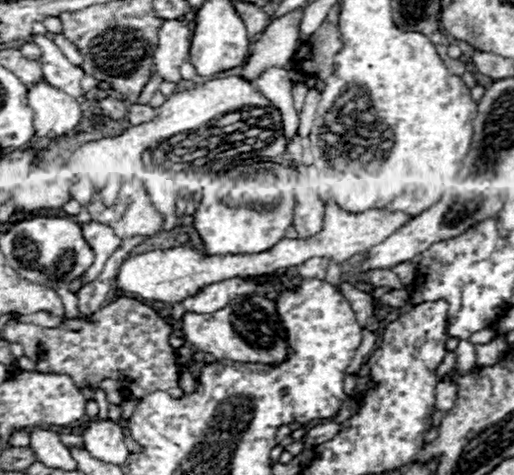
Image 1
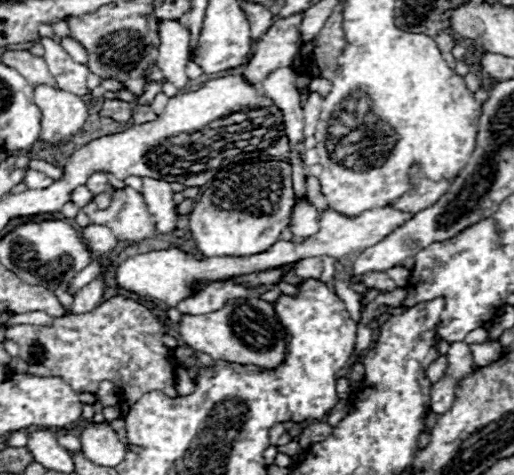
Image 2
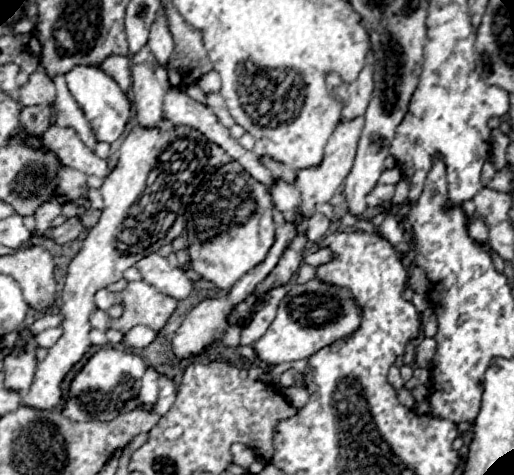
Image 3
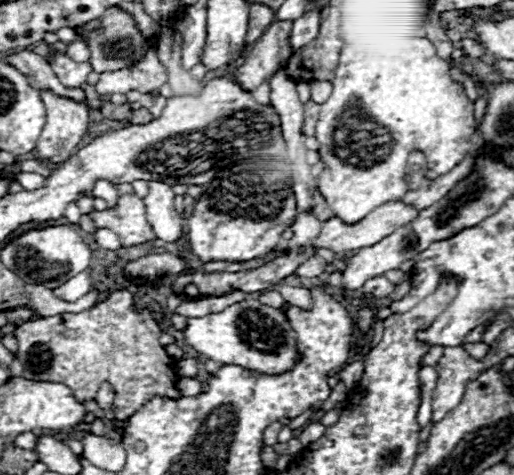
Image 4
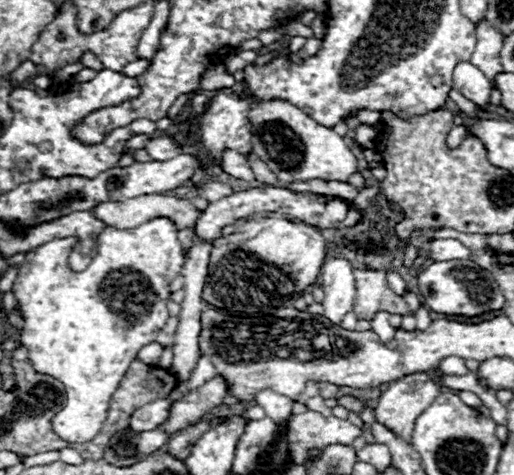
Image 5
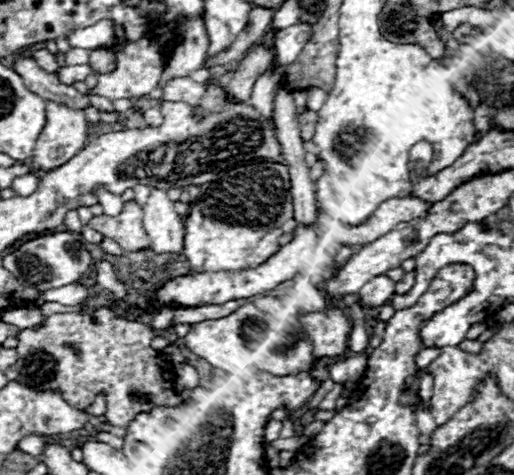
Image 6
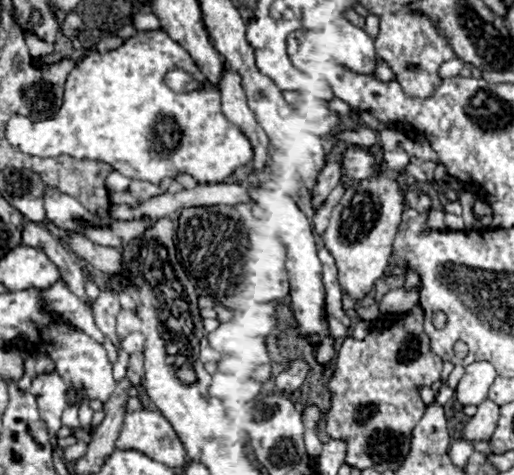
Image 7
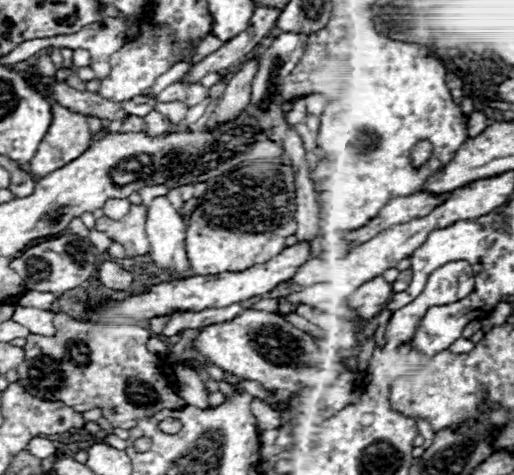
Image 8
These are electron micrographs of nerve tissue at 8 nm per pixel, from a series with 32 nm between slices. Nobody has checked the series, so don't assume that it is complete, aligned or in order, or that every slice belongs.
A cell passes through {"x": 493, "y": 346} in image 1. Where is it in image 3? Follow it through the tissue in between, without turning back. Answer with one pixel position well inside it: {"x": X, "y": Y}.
{"x": 502, "y": 181}

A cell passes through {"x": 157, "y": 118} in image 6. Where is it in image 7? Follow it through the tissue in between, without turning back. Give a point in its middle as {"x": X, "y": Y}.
{"x": 135, "y": 342}

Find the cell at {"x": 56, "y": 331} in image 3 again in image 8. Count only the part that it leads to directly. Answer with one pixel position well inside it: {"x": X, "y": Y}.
{"x": 21, "y": 183}

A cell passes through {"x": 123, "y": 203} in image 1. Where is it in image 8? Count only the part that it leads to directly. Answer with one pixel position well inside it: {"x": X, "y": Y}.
{"x": 129, "y": 231}

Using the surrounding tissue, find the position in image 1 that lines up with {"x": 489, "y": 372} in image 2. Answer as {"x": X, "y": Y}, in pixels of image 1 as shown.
{"x": 494, "y": 372}

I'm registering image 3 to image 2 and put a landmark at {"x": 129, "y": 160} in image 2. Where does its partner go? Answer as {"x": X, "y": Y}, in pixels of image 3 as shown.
{"x": 109, "y": 260}

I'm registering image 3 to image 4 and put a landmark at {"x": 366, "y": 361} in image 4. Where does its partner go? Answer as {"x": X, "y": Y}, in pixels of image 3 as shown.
{"x": 420, "y": 262}

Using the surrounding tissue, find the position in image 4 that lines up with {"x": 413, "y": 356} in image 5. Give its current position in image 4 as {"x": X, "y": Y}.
{"x": 70, "y": 177}

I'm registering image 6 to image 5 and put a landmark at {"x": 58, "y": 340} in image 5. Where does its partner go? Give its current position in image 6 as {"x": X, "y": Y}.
{"x": 409, "y": 79}

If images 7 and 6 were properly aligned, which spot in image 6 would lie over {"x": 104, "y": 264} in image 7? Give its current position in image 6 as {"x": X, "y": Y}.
{"x": 232, "y": 89}

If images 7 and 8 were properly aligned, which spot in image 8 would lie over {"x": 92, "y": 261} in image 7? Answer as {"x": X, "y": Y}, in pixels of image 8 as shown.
{"x": 237, "y": 77}

